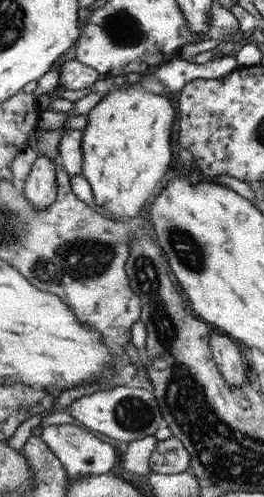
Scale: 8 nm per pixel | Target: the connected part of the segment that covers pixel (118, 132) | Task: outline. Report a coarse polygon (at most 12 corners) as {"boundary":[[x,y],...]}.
{"boundary":[[142,85],[89,113],[84,174],[133,221],[171,163],[175,109]]}

